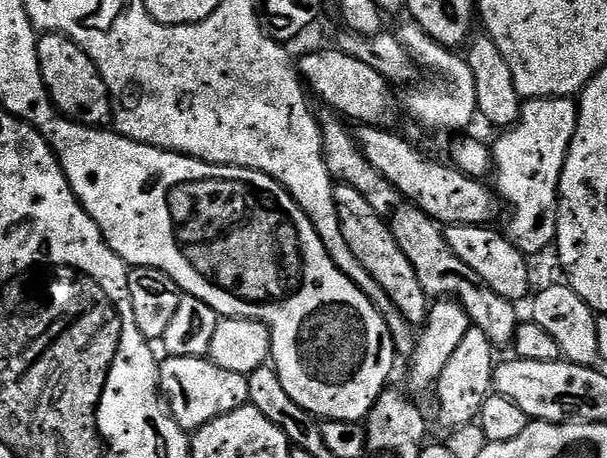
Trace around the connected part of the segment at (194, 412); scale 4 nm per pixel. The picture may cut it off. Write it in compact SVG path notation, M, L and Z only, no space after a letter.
M164 357L159 362L159 389L165 405L182 430L194 432L209 424L217 416L233 412L238 406L248 405L247 375L217 368L210 357Z

